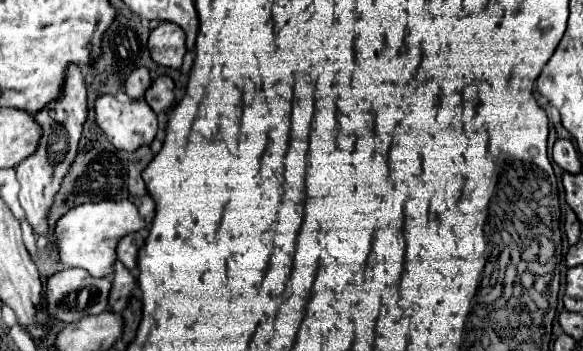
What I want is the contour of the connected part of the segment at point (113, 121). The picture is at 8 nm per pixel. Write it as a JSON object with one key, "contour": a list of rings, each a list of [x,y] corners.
{"contour":[[[112,95],[96,99],[96,123],[114,147],[130,153],[142,145],[150,145],[158,133],[156,113],[146,101],[122,103]]]}

